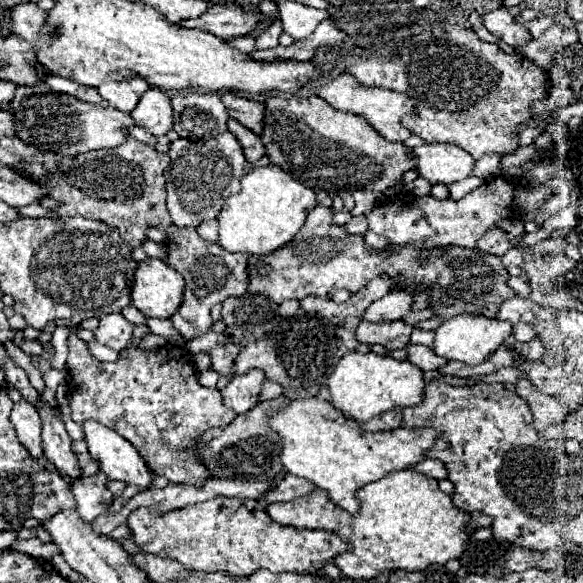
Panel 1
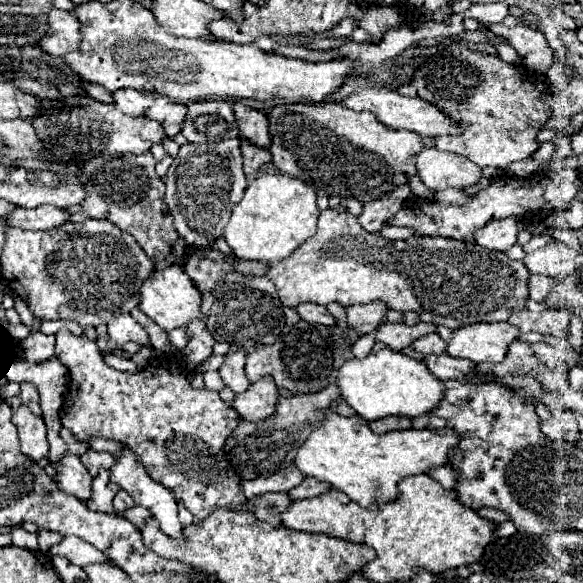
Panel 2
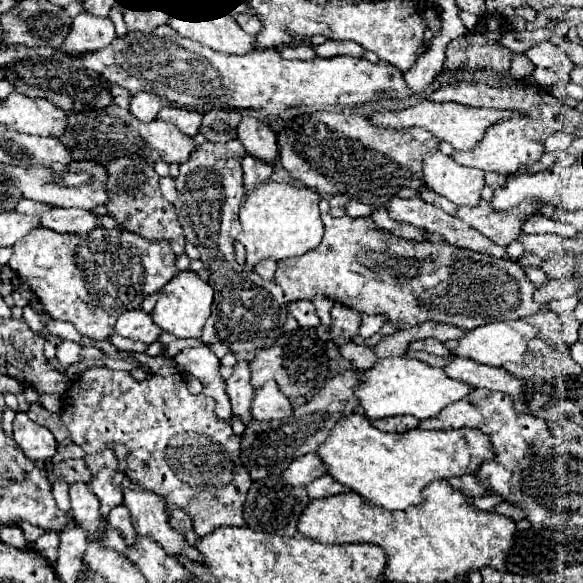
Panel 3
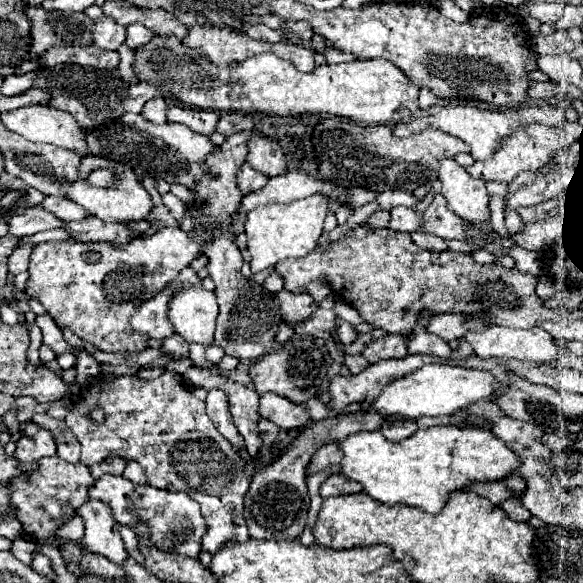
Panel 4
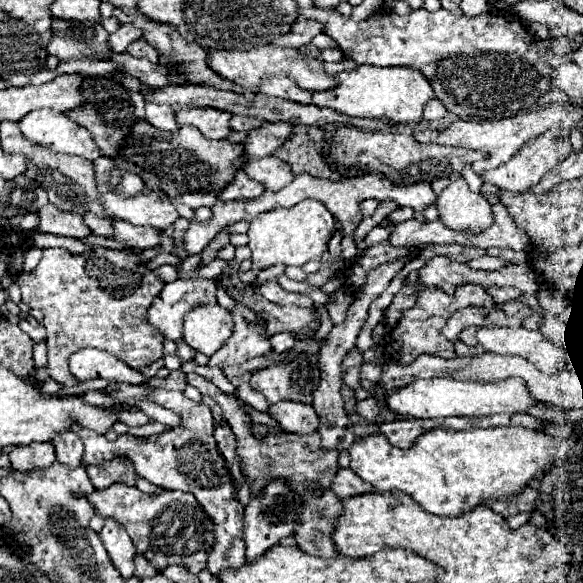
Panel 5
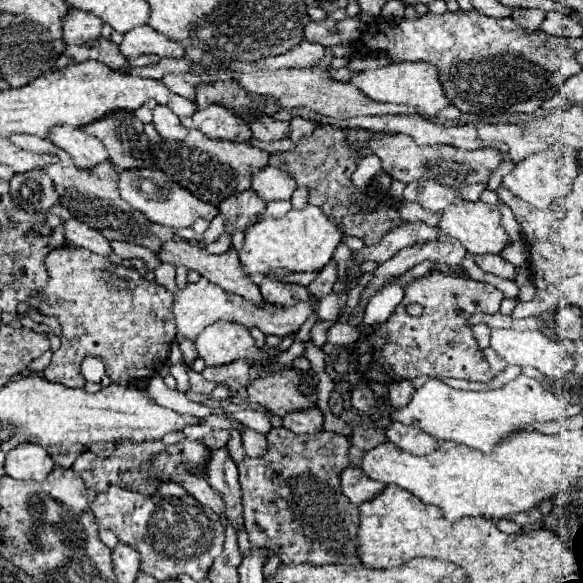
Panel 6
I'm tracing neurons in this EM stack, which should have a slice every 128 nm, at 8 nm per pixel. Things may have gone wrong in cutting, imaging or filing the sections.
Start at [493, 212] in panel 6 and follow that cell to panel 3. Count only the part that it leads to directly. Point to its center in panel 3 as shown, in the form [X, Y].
[463, 185]

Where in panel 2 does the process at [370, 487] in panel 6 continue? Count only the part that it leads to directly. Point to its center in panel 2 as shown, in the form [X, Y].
[310, 488]

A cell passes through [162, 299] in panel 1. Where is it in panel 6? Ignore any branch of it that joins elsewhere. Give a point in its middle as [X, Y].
[220, 343]

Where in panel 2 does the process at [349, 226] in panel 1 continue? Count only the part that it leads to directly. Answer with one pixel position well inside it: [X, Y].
[376, 214]

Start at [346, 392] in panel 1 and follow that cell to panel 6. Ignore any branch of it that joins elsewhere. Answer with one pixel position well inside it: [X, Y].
[482, 420]

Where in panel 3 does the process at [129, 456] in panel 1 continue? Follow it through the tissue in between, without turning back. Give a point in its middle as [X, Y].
[148, 510]

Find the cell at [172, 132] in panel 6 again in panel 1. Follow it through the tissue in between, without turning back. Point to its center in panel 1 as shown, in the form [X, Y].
[124, 93]

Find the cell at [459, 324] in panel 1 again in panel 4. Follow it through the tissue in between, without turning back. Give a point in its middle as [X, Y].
[537, 345]

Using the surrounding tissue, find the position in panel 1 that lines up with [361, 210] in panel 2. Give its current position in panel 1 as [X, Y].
[361, 210]

